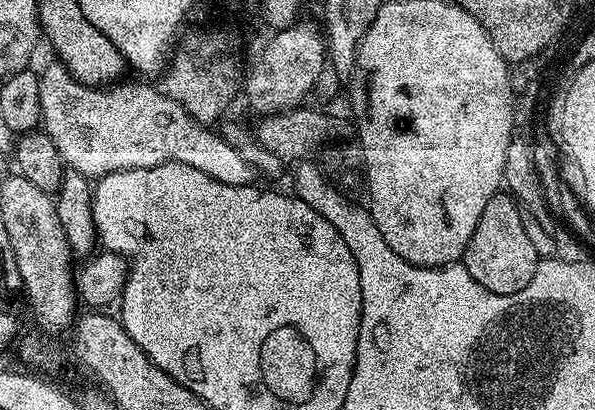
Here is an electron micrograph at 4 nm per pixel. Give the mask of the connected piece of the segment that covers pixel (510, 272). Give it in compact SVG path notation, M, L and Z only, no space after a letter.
M503 191L495 193L493 199L485 203L485 211L481 211L481 219L477 219L477 231L473 231L473 239L469 239L469 247L463 253L461 263L469 275L473 275L481 287L497 295L513 295L524 289L533 279L541 260L525 235L522 218L523 213L514 197Z

